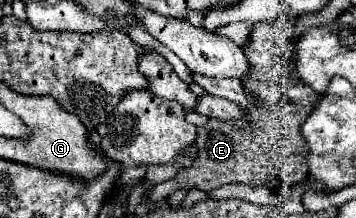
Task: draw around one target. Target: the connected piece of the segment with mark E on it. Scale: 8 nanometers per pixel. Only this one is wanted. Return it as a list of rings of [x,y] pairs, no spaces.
[[[282,16],[276,22],[278,24],[256,24],[250,32],[248,44],[242,48],[250,62],[248,78],[242,78],[242,86],[244,90],[252,90],[252,94],[256,94],[256,98],[260,98],[260,102],[266,104],[266,110],[244,110],[248,114],[246,128],[232,126],[230,122],[208,120],[204,128],[198,128],[198,160],[194,162],[194,166],[190,166],[188,170],[180,172],[176,178],[164,184],[156,184],[148,196],[150,202],[160,202],[164,196],[170,196],[174,190],[182,186],[212,190],[224,184],[240,182],[248,186],[266,186],[274,192],[286,192],[288,188],[308,178],[308,148],[300,128],[308,118],[312,106],[300,106],[288,100],[284,94],[282,80],[282,74],[288,68],[284,56],[294,46],[296,20],[290,16]]]

